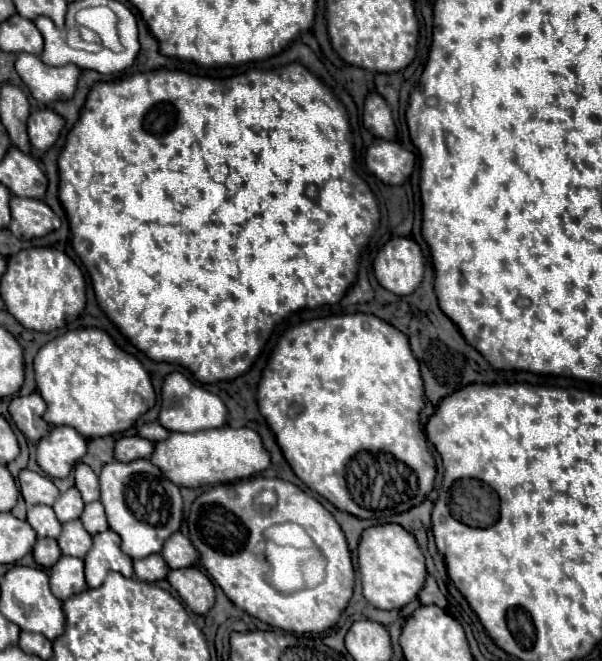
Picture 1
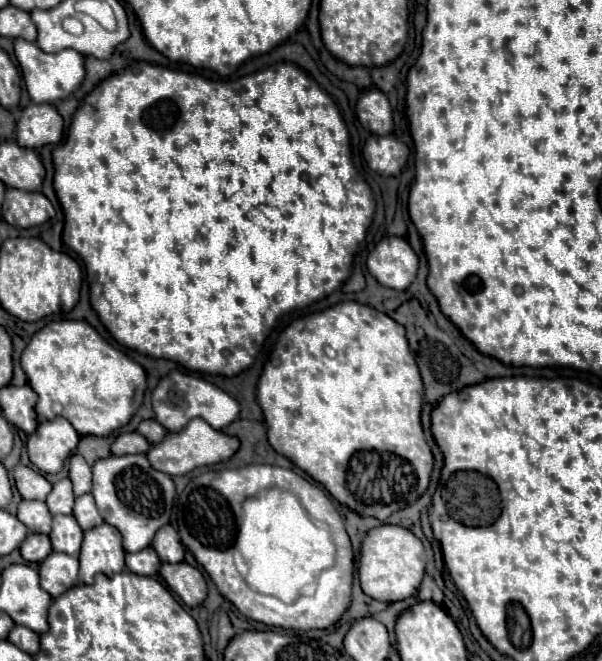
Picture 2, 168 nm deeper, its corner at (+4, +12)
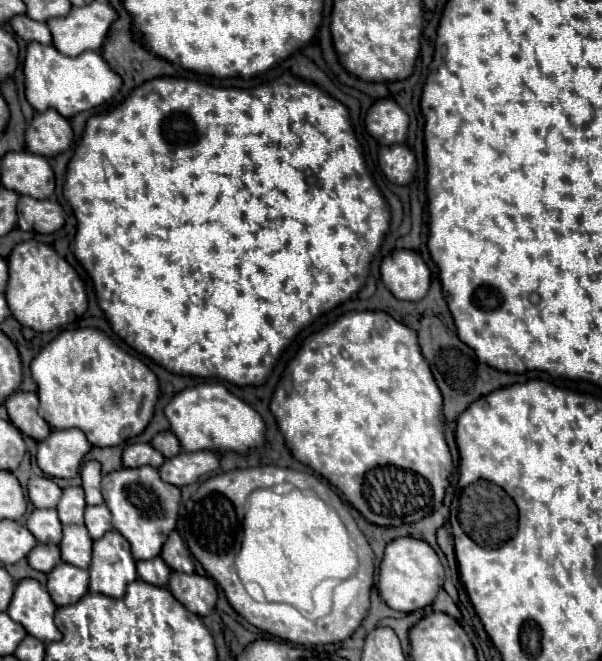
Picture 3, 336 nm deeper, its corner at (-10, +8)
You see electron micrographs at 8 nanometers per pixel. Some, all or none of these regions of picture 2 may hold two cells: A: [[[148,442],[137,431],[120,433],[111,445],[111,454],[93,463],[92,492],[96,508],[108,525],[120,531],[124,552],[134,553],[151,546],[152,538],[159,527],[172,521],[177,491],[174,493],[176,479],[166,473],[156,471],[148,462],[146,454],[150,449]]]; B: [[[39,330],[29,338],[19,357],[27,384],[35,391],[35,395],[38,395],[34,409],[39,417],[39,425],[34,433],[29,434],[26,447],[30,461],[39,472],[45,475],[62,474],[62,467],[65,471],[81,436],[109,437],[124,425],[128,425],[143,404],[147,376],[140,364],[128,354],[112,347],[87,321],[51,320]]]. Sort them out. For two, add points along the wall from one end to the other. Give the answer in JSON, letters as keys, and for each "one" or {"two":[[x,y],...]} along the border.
{"A":{"two":[[111,454],[128,453],[145,454]]},"B":{"two":[[39,420],[63,417],[80,436]]}}

